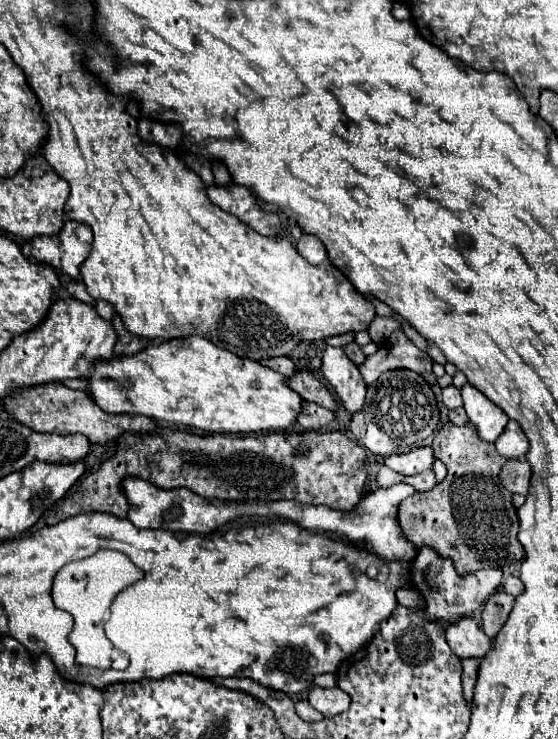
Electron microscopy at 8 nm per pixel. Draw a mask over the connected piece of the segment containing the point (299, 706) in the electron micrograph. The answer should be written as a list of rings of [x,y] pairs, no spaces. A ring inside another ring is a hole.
[[[299,699],[295,703],[295,709],[297,709],[297,715],[305,721],[321,721],[323,719],[323,715],[319,711],[315,711],[307,699]]]

